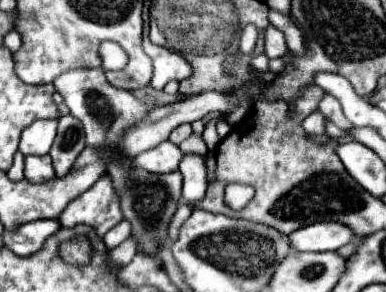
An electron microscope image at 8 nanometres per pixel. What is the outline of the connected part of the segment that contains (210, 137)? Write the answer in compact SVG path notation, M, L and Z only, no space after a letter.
M220 116L220 118L210 120L210 122L204 126L204 132L202 132L202 138L204 138L204 142L206 142L206 146L208 146L210 152L212 152L212 150L216 148L216 144L220 142L220 136L216 134L216 122L218 122L218 120L224 120L224 118Z

